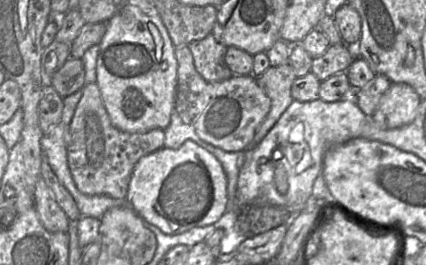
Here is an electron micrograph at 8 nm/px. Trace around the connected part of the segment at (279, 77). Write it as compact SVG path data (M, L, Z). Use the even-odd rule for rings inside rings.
M289 61L279 66L270 66L263 75L257 78L260 87L271 101L271 107L246 150L254 149L263 140L293 102L291 89L296 79L297 76Z

